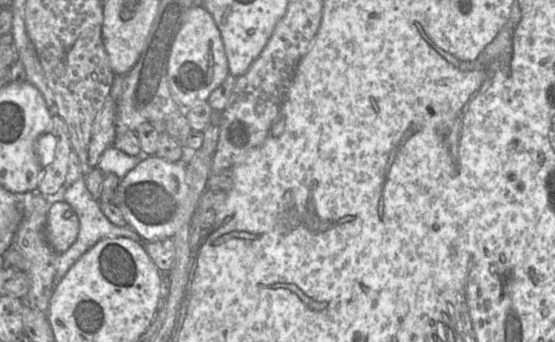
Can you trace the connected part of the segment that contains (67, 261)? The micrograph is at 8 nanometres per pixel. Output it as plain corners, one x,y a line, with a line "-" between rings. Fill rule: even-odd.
83,178
77,179
68,188
63,189
63,202
70,205
72,210
76,213
79,220
79,233
76,241
71,245
71,247
57,256
57,267
53,281
54,288
60,283
73,264
100,240
107,237
126,237
133,240
141,240
135,230
129,226
119,227
114,225
102,213
99,207
99,202
87,190

